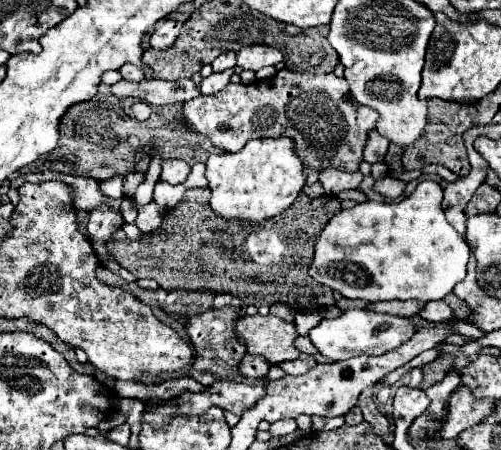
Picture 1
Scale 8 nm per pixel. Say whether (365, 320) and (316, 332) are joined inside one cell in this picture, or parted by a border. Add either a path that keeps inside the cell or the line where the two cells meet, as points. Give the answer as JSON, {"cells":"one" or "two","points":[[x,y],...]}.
{"cells":"one","points":[[340,326]]}

